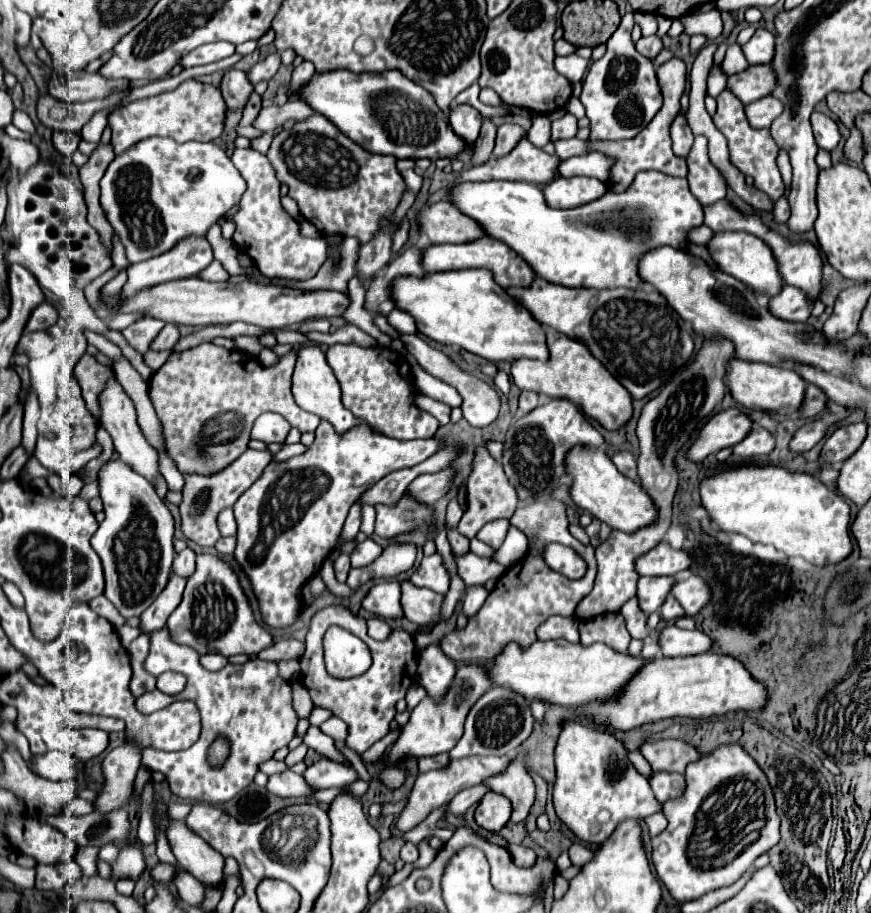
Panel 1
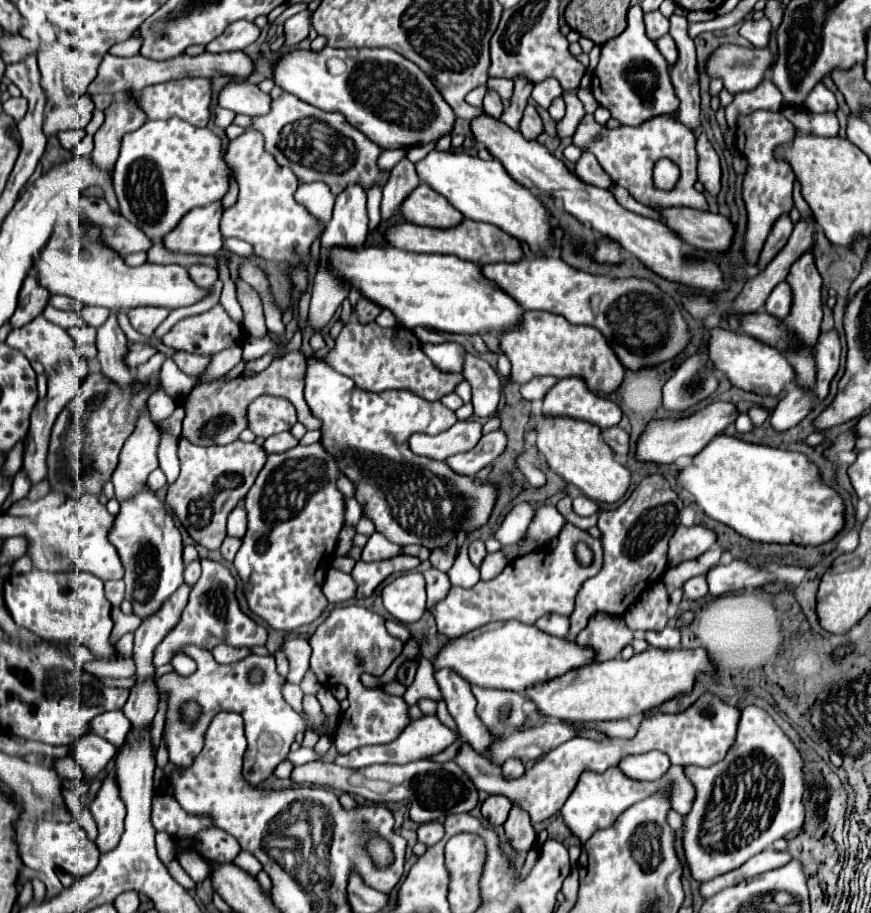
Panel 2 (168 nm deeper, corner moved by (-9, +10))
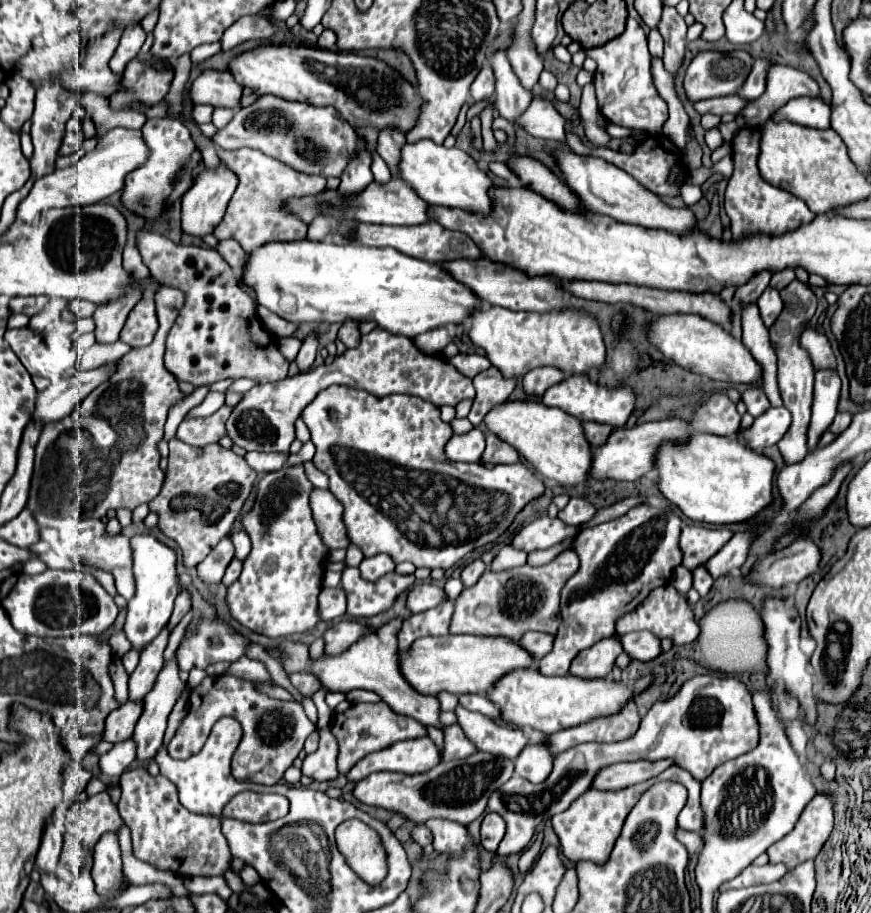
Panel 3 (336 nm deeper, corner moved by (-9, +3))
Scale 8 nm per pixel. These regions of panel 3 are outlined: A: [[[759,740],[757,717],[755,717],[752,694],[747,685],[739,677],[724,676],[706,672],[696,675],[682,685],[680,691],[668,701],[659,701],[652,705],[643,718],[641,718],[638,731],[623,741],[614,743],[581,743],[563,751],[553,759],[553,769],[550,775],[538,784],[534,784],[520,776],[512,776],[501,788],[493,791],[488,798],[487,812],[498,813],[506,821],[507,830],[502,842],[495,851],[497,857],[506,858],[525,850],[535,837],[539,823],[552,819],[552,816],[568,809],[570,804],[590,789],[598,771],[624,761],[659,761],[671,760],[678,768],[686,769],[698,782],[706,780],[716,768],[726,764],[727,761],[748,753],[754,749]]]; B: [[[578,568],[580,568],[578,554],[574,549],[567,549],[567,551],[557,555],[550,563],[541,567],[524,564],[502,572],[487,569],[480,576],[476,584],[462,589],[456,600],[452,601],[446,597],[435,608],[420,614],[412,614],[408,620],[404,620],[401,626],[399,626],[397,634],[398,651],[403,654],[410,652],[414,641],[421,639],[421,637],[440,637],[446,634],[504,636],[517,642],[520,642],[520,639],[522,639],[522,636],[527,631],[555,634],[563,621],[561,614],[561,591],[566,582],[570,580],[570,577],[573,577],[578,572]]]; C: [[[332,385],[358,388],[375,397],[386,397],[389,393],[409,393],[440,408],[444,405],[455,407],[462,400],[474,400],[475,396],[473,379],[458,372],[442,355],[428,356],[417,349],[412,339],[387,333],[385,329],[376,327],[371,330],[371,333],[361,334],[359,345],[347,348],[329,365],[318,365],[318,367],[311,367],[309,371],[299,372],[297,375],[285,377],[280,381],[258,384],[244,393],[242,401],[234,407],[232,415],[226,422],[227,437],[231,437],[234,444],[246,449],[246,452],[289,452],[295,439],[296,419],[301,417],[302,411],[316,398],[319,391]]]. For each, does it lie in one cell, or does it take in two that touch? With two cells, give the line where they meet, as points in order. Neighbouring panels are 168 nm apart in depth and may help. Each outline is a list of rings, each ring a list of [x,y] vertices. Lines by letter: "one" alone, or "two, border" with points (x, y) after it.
A: one
B: two, border (453, 601), (453, 611), (448, 626), (449, 633)
C: one

